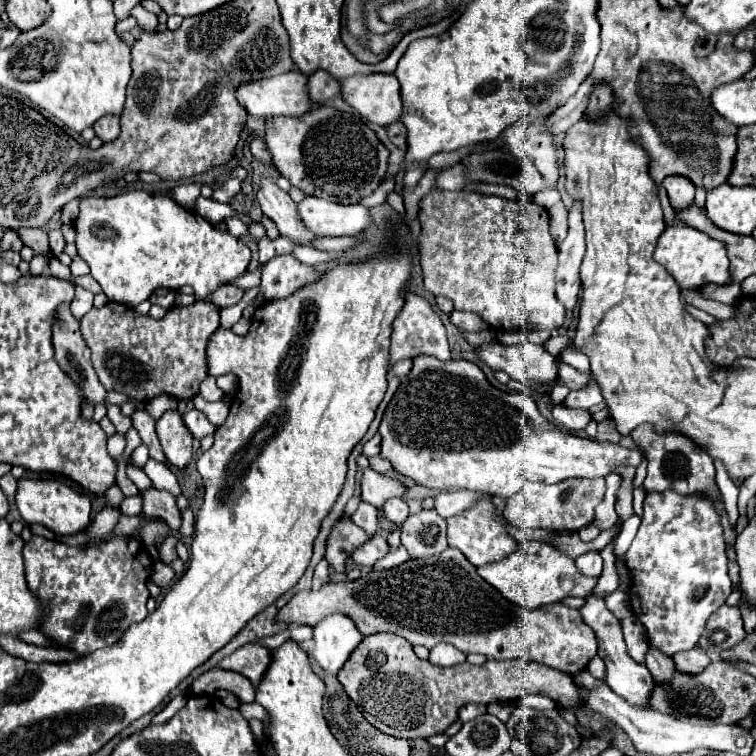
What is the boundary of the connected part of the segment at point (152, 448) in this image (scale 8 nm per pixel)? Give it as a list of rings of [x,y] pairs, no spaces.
[[[135,411],[135,415],[131,415],[131,421],[133,421],[133,427],[137,429],[141,441],[149,447],[149,457],[153,457],[161,463],[167,463],[163,449],[161,449],[161,443],[159,443],[157,433],[155,433],[155,419],[147,411]]]

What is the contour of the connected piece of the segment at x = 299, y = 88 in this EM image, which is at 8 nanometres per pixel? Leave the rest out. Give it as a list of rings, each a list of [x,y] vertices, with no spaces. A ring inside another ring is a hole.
[[[297,69],[283,73],[283,75],[275,75],[269,79],[261,79],[261,81],[253,81],[247,85],[241,85],[237,89],[237,101],[243,103],[243,107],[255,115],[255,117],[263,117],[263,119],[271,119],[271,117],[301,117],[303,113],[313,109],[313,103],[309,99],[307,93],[307,77],[303,73],[299,73]]]

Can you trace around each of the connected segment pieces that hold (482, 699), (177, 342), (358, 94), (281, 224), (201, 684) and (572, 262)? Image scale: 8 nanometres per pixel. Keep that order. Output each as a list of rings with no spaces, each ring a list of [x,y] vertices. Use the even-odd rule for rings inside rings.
[[[393,633],[367,635],[355,653],[347,659],[347,665],[337,673],[337,679],[345,687],[347,695],[355,701],[363,717],[379,731],[403,737],[403,739],[427,739],[437,733],[445,733],[455,721],[455,711],[467,703],[493,703],[509,701],[525,695],[547,695],[565,709],[577,709],[579,689],[573,677],[551,669],[547,665],[509,659],[509,661],[487,661],[485,665],[461,663],[455,667],[437,667],[431,661],[423,661],[413,653],[409,641]],[[417,679],[435,679],[435,687],[427,693],[427,687],[417,689]]]
[[[195,301],[187,307],[171,307],[159,321],[149,315],[137,315],[131,307],[121,303],[107,303],[101,309],[91,309],[81,319],[81,333],[93,351],[93,367],[107,391],[119,387],[119,393],[139,401],[151,401],[155,395],[169,395],[175,399],[193,399],[199,393],[201,381],[207,377],[207,341],[219,323],[219,307],[207,301]]]
[[[373,73],[347,77],[341,81],[341,95],[365,119],[383,127],[399,121],[403,113],[399,81],[395,75]]]
[[[267,175],[263,179],[263,185],[257,193],[257,201],[263,213],[277,225],[281,235],[291,239],[295,245],[311,245],[315,239],[319,239],[319,235],[311,233],[303,225],[297,205],[291,201],[291,197],[285,191],[277,187],[273,175]]]
[[[209,669],[201,673],[199,677],[193,679],[193,693],[195,695],[211,695],[219,689],[227,689],[235,693],[241,703],[253,703],[255,701],[255,687],[251,681],[235,671],[225,671],[225,669]]]
[[[575,203],[569,211],[569,233],[559,247],[559,265],[555,271],[555,287],[559,301],[573,309],[579,303],[581,279],[579,267],[585,255],[585,227],[581,221],[581,203]]]

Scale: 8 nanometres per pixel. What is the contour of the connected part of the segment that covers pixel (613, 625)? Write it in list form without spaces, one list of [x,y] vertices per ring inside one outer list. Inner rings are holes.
[[[593,595],[587,597],[587,603],[585,603],[585,607],[581,609],[581,615],[583,615],[583,621],[587,621],[587,625],[589,625],[589,627],[595,631],[595,635],[597,635],[599,657],[601,657],[601,659],[605,661],[605,665],[607,665],[605,683],[613,689],[613,693],[617,693],[619,697],[623,697],[623,699],[629,701],[631,705],[647,707],[647,697],[651,695],[651,689],[653,689],[653,677],[651,677],[649,669],[647,669],[643,663],[637,663],[637,661],[633,661],[633,659],[627,655],[625,641],[623,641],[623,635],[621,635],[621,623],[619,623],[619,619],[605,607],[605,601],[603,601],[603,599],[593,597]]]

